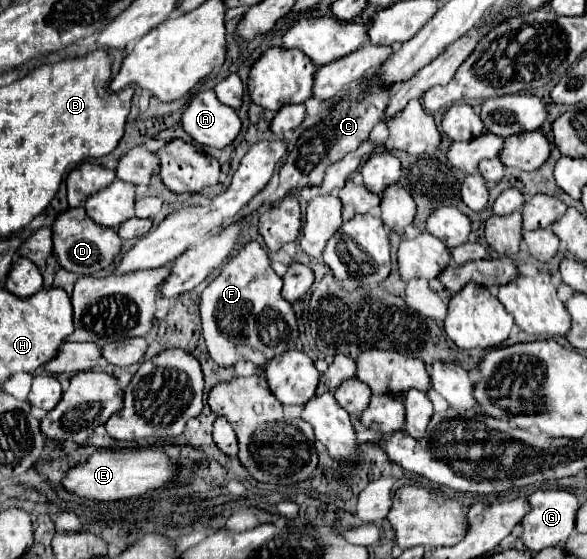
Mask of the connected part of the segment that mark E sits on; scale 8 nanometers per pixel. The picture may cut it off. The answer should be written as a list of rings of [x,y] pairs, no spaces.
[[[119,450],[119,452],[95,452],[85,464],[75,466],[63,478],[63,486],[81,498],[89,500],[129,500],[139,498],[149,490],[161,488],[173,478],[175,460],[169,460],[159,450]]]

